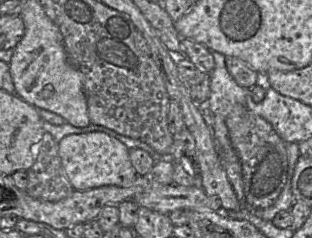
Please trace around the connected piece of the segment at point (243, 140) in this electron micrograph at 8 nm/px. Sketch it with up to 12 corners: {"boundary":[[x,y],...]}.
{"boundary":[[234,105],[225,120],[246,204],[265,209],[288,172],[287,142]]}

